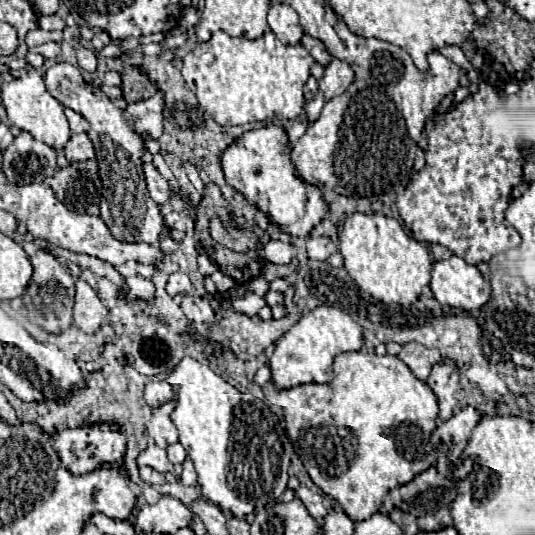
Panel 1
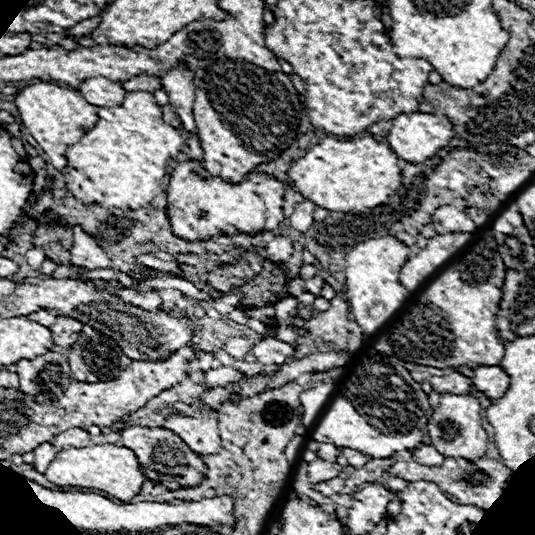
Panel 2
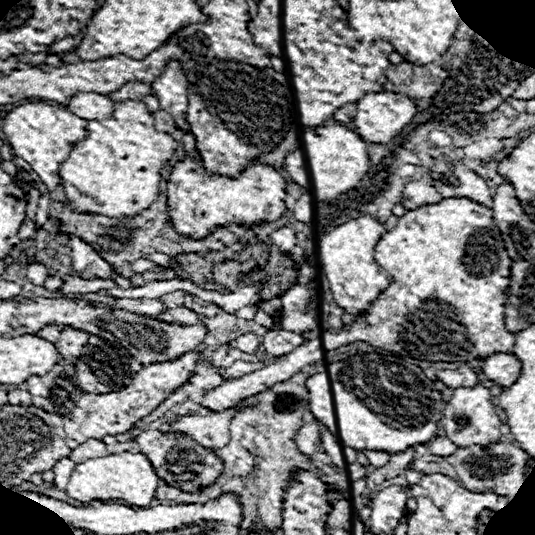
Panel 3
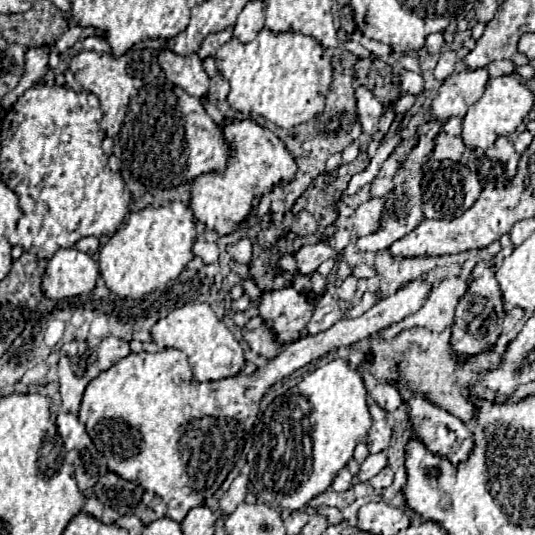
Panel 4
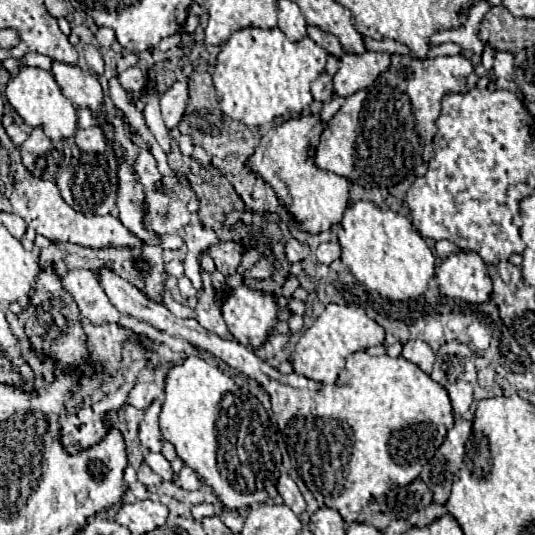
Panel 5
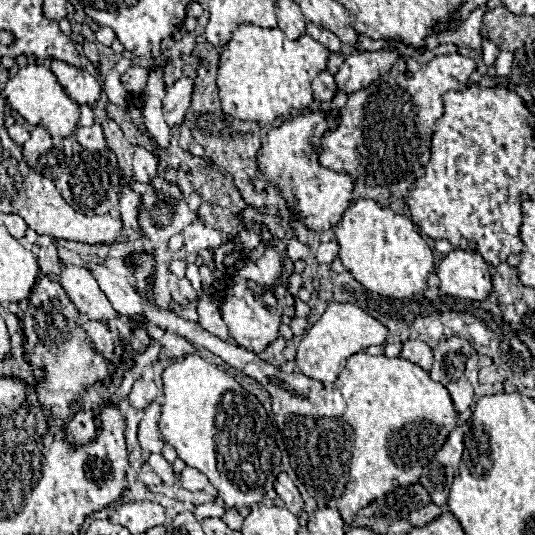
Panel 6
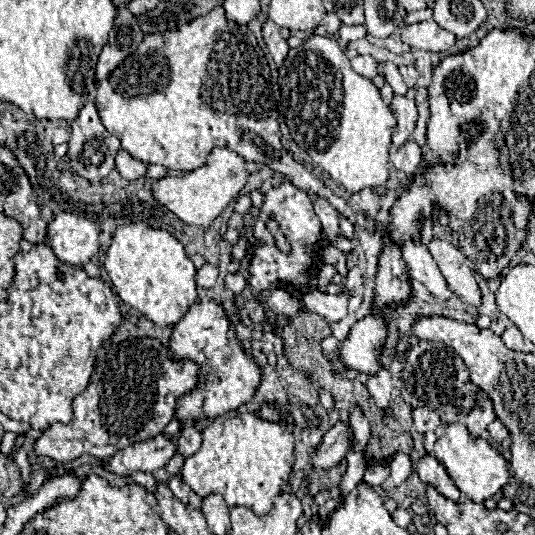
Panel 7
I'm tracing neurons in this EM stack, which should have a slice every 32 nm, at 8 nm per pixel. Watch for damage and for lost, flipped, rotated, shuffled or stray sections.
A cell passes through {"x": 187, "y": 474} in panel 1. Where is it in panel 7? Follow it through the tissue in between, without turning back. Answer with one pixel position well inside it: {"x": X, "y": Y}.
{"x": 366, "y": 65}

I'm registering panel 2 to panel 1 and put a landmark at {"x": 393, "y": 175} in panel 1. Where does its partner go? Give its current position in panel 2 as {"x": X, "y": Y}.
{"x": 291, "y": 111}

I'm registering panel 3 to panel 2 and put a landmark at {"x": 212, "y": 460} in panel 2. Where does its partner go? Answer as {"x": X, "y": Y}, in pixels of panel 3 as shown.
{"x": 223, "y": 455}

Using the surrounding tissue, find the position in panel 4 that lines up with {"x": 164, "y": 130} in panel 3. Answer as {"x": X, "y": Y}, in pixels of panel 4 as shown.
{"x": 227, "y": 94}

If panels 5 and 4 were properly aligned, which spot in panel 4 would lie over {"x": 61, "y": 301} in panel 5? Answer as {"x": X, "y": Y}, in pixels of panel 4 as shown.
{"x": 472, "y": 307}

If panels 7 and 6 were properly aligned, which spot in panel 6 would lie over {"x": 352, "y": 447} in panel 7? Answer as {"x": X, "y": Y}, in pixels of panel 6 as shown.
{"x": 162, "y": 99}

